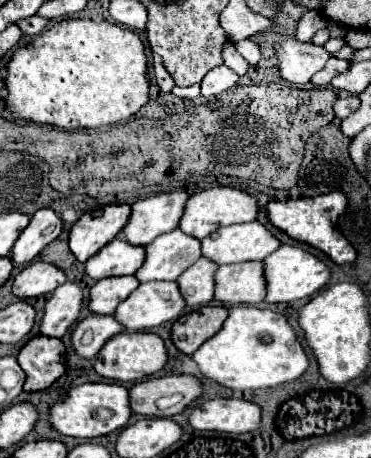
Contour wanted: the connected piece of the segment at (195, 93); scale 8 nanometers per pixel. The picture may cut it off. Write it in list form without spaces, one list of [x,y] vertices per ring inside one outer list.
[[[195,84],[186,88],[175,85],[171,92],[180,98],[194,99],[200,95],[200,85]]]

